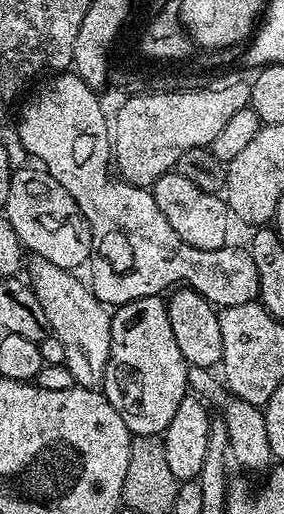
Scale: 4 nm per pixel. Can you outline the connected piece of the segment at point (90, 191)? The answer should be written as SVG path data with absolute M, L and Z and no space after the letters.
M57 72L50 78L53 79L38 92L37 98L31 99L22 108L21 119L17 122L17 138L22 148L31 157L38 158L43 169L59 180L67 192L71 192L75 204L79 204L83 216L89 221L93 243L87 271L93 277L91 289L94 296L106 306L116 308L131 300L164 295L170 288L184 284L188 289L199 292L199 296L206 298L214 308L258 301L261 292L259 272L248 249L241 247L240 250L234 244L210 250L191 248L191 244L187 244L187 240L183 240L179 232L167 224L163 212L159 212L159 204L155 204L152 193L146 187L133 186L130 182L118 180L111 173L111 122L108 117L105 119L105 110L97 99L98 91L88 86L75 72Z

